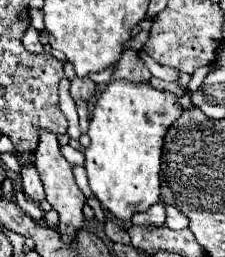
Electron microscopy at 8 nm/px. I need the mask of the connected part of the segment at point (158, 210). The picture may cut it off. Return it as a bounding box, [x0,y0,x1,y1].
[132,202,166,226]

